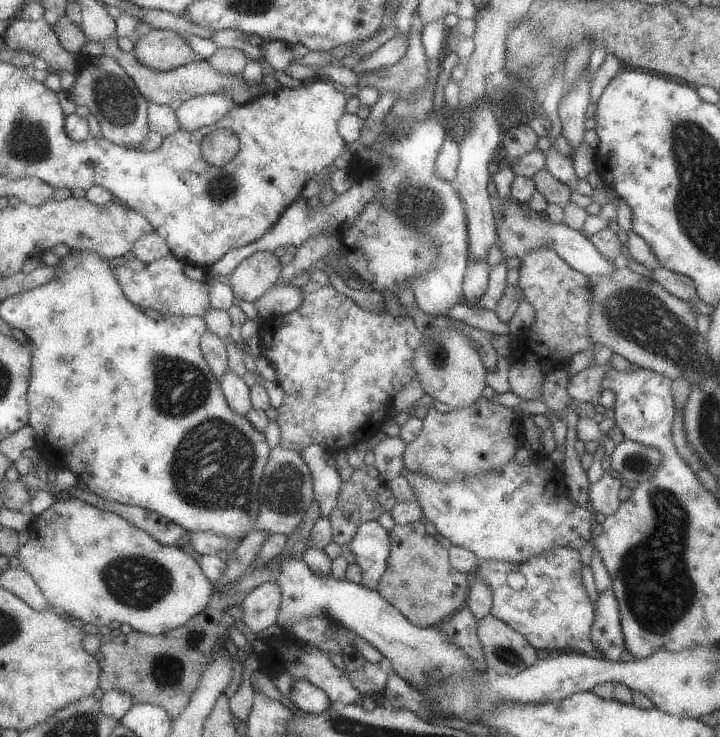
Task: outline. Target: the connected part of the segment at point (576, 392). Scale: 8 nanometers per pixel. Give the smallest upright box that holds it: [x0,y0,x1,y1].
[567,364,612,404]

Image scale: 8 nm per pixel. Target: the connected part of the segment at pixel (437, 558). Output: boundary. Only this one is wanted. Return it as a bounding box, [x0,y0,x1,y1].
[376,520,471,627]

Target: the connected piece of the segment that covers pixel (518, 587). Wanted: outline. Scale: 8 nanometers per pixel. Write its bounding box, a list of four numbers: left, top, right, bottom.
[475,547,612,661]

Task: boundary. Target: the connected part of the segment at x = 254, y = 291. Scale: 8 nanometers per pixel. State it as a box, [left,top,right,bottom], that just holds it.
[229,253,281,302]

